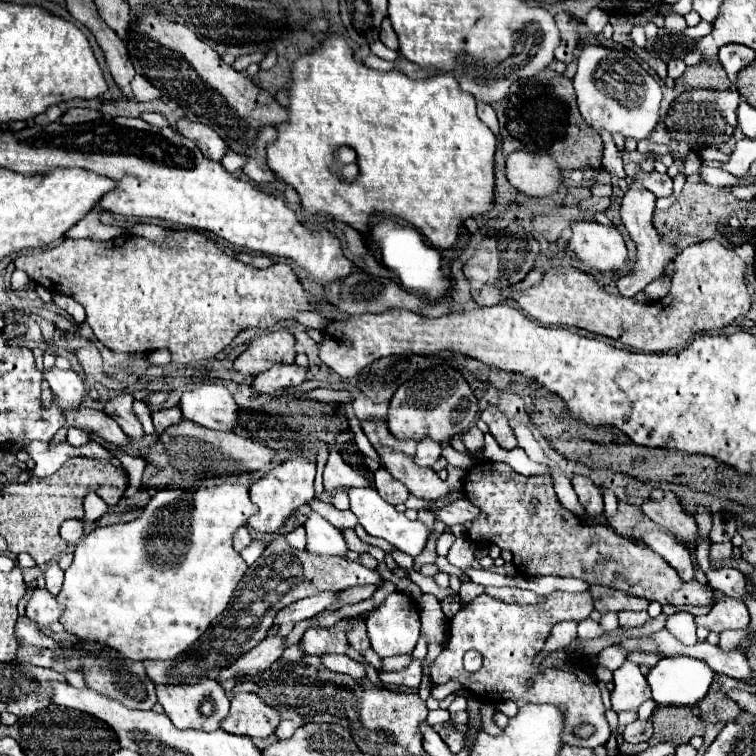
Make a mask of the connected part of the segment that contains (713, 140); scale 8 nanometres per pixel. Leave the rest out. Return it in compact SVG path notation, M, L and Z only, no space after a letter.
M730 88L730 90L688 90L684 94L680 94L666 118L664 118L664 124L666 128L670 130L670 136L678 142L686 142L690 144L690 148L698 148L698 146L722 146L730 140L738 120L736 120L736 108L738 108L738 102L740 102L740 94L736 88Z

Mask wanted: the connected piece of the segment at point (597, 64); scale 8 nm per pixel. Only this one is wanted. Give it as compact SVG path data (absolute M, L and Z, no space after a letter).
M586 46L580 52L578 58L578 72L574 76L574 90L578 96L578 106L580 106L580 114L584 116L584 120L594 128L594 130L606 130L610 134L620 132L624 134L624 138L636 138L642 140L646 138L656 122L660 120L658 110L660 110L660 102L662 102L662 88L660 84L654 80L652 74L648 74L634 58L630 58L626 52L620 50L612 50L606 46Z

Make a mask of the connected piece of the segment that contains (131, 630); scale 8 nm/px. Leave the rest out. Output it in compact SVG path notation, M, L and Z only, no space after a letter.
M224 482L188 492L182 488L160 490L136 520L98 526L78 542L74 562L56 596L64 604L60 624L76 638L104 642L130 660L174 660L226 610L232 592L248 570L248 564L232 548L232 534L252 514L256 514L256 506L244 484Z

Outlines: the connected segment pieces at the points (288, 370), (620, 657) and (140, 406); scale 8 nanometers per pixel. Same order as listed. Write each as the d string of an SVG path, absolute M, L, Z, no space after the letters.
M276 364L270 370L258 374L252 382L256 394L274 394L278 388L298 386L308 378L308 368L298 364Z
M608 646L606 650L602 650L600 654L598 654L598 664L600 666L604 666L606 670L610 670L610 672L614 672L614 670L618 670L618 666L622 664L626 660L626 652L618 646Z
M134 401L133 410L143 426L145 434L154 434L155 428L152 422L151 411L149 407L141 401Z

